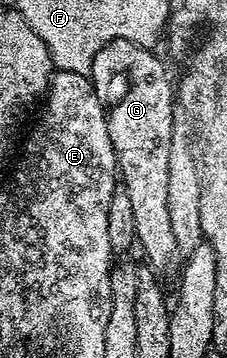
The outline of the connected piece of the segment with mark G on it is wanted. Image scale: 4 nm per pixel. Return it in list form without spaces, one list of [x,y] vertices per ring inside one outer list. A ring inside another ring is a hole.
[[[136,41],[107,43],[107,47],[95,55],[91,80],[107,110],[107,131],[115,151],[119,181],[131,198],[135,214],[136,244],[145,252],[148,268],[162,271],[179,257],[167,207],[175,85],[169,82],[165,65],[155,54],[153,49],[139,47]]]

